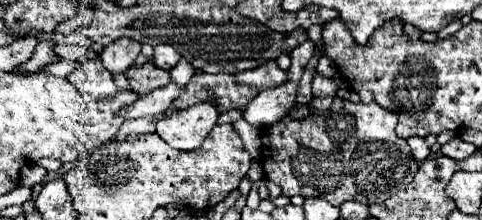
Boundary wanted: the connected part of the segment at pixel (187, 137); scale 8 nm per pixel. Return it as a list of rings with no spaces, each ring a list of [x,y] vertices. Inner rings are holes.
[[[201,102],[165,120],[159,120],[157,134],[177,150],[195,150],[217,124],[217,118],[217,108],[209,102]]]

